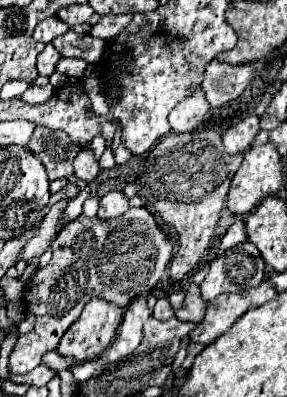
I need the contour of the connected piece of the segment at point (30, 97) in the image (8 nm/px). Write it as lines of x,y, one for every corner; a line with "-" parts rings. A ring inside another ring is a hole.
48,83
44,87
36,87
36,85
30,85
18,99
22,99
24,103
42,103
46,101
50,95
54,93
54,87

